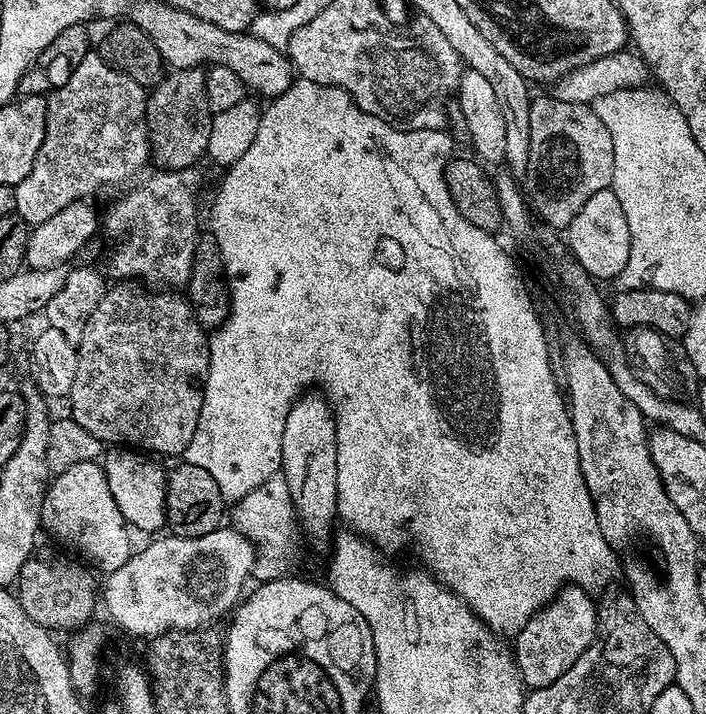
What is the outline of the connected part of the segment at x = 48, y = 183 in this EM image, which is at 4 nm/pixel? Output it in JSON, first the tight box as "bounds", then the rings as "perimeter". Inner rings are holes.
{"bounds":[14,54,150,226],"perimeter":[[[89,54],[86,58],[82,58],[82,62],[78,62],[78,70],[74,70],[74,74],[70,74],[66,86],[61,88],[53,88],[47,97],[48,113],[46,114],[46,134],[42,146],[38,150],[38,158],[34,158],[34,166],[30,170],[30,174],[26,178],[22,178],[22,182],[18,182],[14,187],[16,189],[16,211],[15,215],[20,216],[30,226],[35,226],[46,222],[50,218],[54,218],[54,214],[58,214],[60,210],[71,204],[83,201],[88,198],[91,192],[99,190],[103,184],[116,184],[119,180],[124,180],[127,176],[132,176],[147,160],[150,160],[150,145],[148,142],[148,92],[138,82],[134,82],[134,78],[130,78],[126,74],[122,74],[117,68],[111,68],[108,63],[99,56],[99,54]]]}

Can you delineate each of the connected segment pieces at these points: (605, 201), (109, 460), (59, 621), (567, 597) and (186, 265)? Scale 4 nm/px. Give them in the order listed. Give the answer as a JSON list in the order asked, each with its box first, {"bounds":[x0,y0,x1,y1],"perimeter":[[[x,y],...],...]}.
[{"bounds":[566,188,630,281],"perimeter":[[[611,188],[598,190],[586,201],[586,206],[574,214],[566,229],[566,248],[572,259],[577,260],[589,276],[597,281],[615,281],[630,258],[630,226],[626,226],[626,214],[622,214],[622,202]]]},{"bounds":[102,446,168,532],"perimeter":[[[116,446],[105,451],[102,456],[102,467],[106,480],[110,482],[110,492],[122,510],[122,518],[133,529],[140,532],[156,532],[166,524],[164,507],[166,506],[166,490],[168,478],[163,468],[151,455],[127,446]]]},{"bounds":[18,554,98,630],"perimeter":[[[33,554],[20,571],[18,599],[22,610],[26,610],[34,622],[49,630],[83,628],[95,617],[92,615],[96,612],[96,604],[98,608],[98,584],[96,588],[96,580],[92,577],[93,569],[79,559],[76,561],[67,560],[64,556],[40,555]]]},{"bounds":[514,584,598,689],"perimeter":[[[569,584],[568,587],[560,589],[551,602],[544,608],[539,608],[536,613],[522,626],[522,630],[514,637],[514,659],[516,668],[520,672],[520,679],[524,681],[529,689],[545,688],[550,686],[550,682],[558,682],[586,649],[596,641],[596,622],[598,619],[598,604],[595,599],[580,588],[577,584]]]},{"bounds":[102,170,200,286],"perimeter":[[[156,170],[156,173],[145,182],[144,188],[136,188],[129,194],[125,200],[120,200],[108,213],[103,213],[102,228],[109,232],[112,236],[124,236],[124,241],[117,246],[112,252],[112,257],[108,260],[108,268],[117,277],[115,278],[120,282],[135,281],[135,276],[140,280],[149,280],[149,285],[152,286],[184,286],[187,285],[190,278],[190,270],[194,266],[194,250],[196,249],[196,238],[198,229],[196,229],[196,194],[200,190],[200,176],[196,170]]]}]

